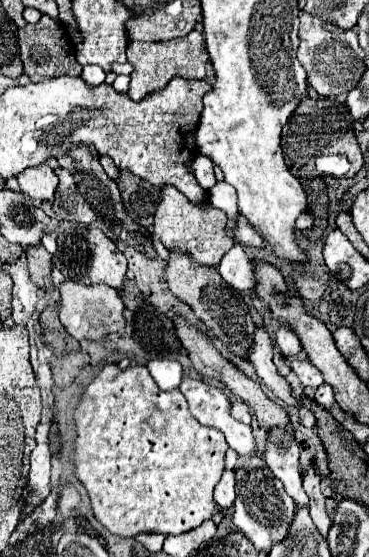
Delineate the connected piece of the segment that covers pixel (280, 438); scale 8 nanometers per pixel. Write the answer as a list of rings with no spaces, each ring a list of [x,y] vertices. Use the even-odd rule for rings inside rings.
[[[273,429],[267,435],[265,463],[277,479],[283,481],[285,491],[297,505],[309,505],[309,497],[303,491],[303,479],[299,473],[299,443],[281,429]]]

